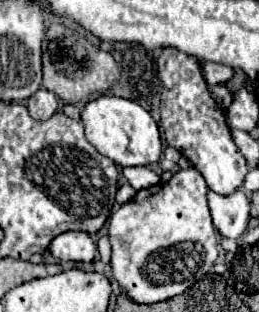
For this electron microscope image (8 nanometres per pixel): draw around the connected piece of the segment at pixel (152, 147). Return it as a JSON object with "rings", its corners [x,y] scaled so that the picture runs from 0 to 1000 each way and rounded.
{"rings":[[[390,308],[320,346],[313,391],[328,404],[336,449],[375,474],[375,487],[459,532],[583,532],[614,519],[629,494],[606,391],[529,327],[452,308]]]}

